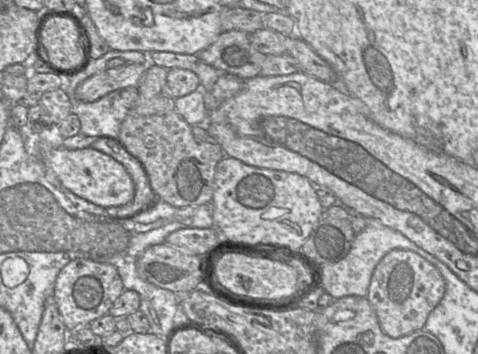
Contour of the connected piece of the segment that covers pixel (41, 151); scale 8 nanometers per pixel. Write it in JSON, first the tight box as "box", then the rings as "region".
{"box":[24,137,135,208],"region":[[[24,137],[24,144],[28,153],[40,158],[54,172],[60,188],[68,189],[76,196],[103,208],[124,206],[134,199],[135,185],[131,176],[111,156],[90,147],[76,150],[54,148],[37,137]]]}

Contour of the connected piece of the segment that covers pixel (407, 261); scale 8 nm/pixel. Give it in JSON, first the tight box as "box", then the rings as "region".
{"box":[366,249,445,338],"region":[[[394,249],[376,266],[366,295],[382,331],[400,338],[424,329],[427,317],[445,293],[445,281],[437,268],[411,250]]]}

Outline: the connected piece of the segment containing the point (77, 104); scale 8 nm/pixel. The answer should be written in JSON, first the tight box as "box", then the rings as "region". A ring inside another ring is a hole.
{"box":[63,50,150,139],"region":[[[109,50],[100,58],[92,59],[84,71],[68,79],[64,79],[63,88],[71,103],[72,114],[75,114],[80,121],[80,135],[90,137],[107,137],[112,139],[118,139],[119,137],[121,124],[128,115],[129,111],[129,109],[127,109],[122,103],[120,91],[110,92],[95,102],[83,102],[76,97],[77,87],[84,80],[107,69],[108,61],[113,58],[122,58],[126,61],[126,63],[142,63],[144,65],[148,65],[150,63],[148,61],[148,54],[141,51]]]}

